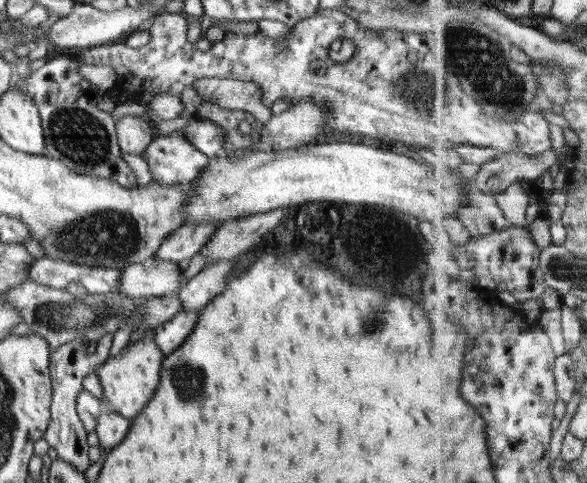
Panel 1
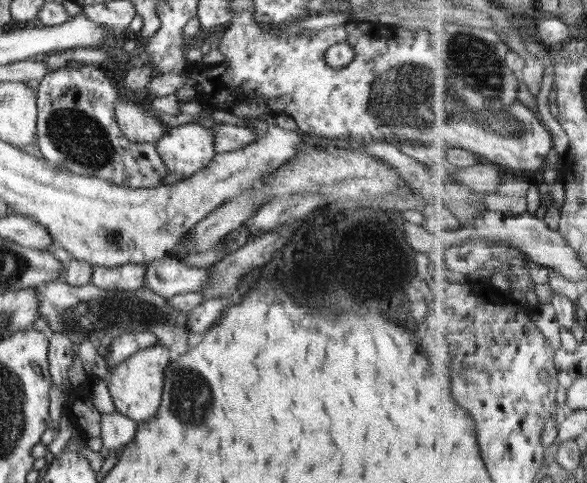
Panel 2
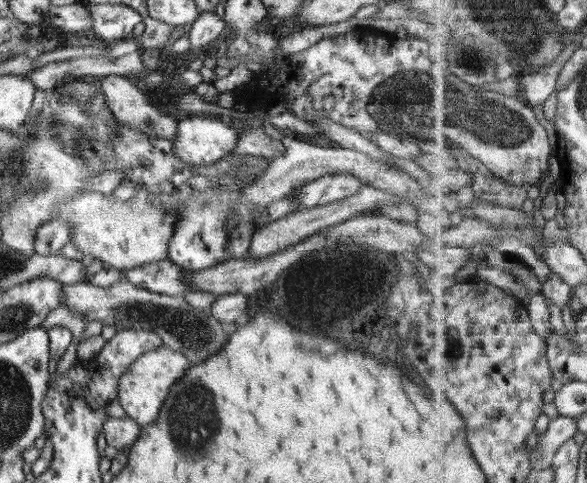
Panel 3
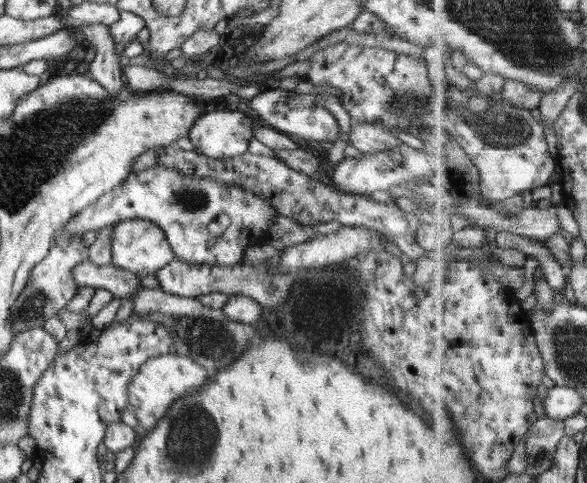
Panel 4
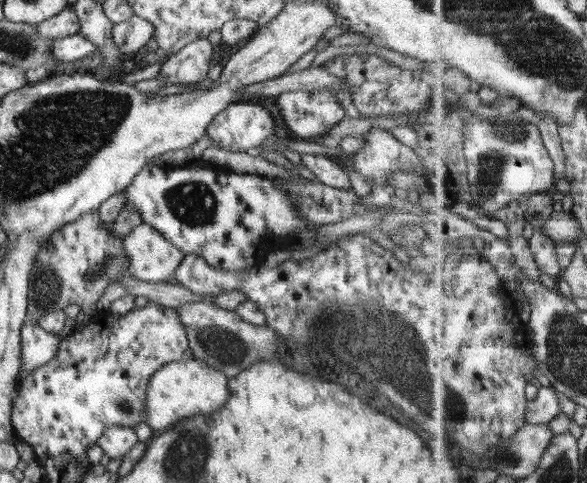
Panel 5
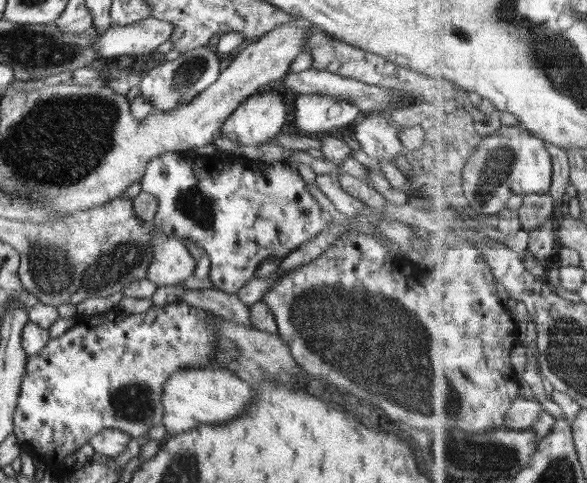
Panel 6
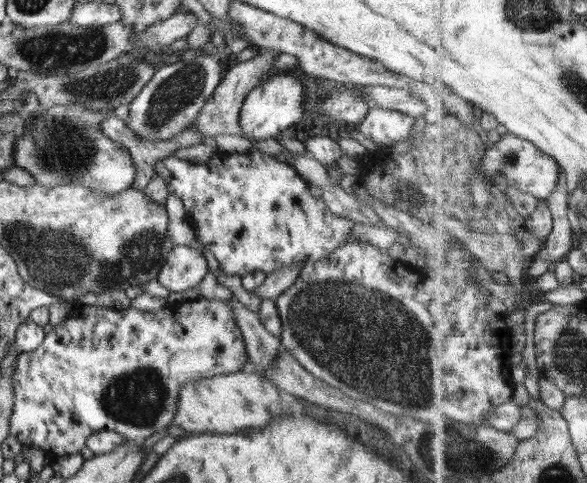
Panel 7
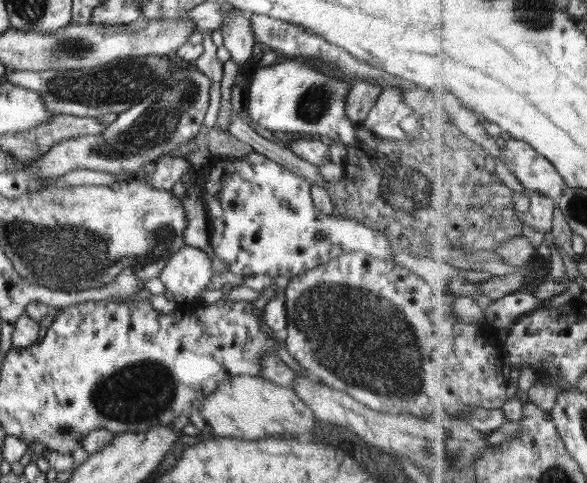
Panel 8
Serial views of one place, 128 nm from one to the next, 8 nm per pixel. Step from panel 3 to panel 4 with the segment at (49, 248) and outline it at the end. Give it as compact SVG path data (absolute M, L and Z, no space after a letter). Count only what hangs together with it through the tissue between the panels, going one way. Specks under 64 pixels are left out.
M156 164L130 173L120 186L80 210L62 229L82 237L88 230L99 230L128 218L142 218L164 230L175 258L188 263L231 267L243 260L246 248L270 244L268 228L276 214L279 212L260 193L208 177L190 177L182 171Z

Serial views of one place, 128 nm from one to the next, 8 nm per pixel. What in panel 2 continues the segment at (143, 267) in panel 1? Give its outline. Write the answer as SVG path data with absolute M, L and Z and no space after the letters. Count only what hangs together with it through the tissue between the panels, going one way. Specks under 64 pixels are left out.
M169 255L148 263L144 288L168 299L177 294L200 292L208 280L210 268L192 268Z

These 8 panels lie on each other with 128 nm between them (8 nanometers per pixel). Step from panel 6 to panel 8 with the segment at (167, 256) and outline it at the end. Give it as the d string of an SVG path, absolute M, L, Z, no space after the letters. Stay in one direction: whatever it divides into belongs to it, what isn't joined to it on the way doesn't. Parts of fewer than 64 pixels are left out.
M184 244L164 265L159 278L177 302L196 302L196 297L210 284L212 275L208 254L200 248Z

